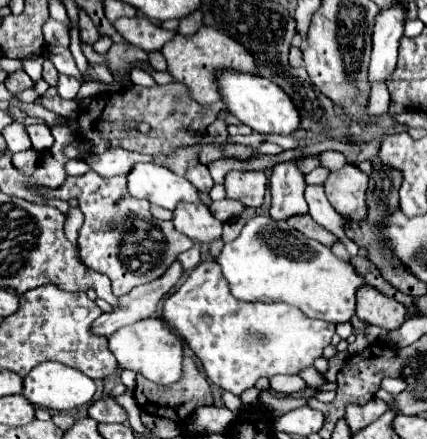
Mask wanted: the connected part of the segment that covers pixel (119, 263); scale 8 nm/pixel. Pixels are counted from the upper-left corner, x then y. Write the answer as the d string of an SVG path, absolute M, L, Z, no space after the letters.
M94 170L84 176L68 176L58 188L38 188L46 198L78 200L84 214L84 226L78 232L78 244L82 260L88 268L106 274L112 280L112 292L116 296L126 294L134 286L152 282L160 278L166 268L192 246L190 238L184 238L172 222L156 220L150 214L150 202L134 198L128 194L126 178L102 178Z

